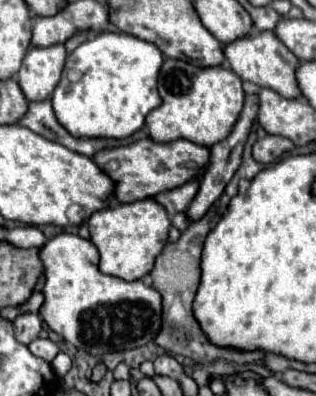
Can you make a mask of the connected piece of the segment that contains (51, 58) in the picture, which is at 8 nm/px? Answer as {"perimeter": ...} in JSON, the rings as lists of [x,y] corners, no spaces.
{"perimeter":[[[52,44],[48,48],[32,46],[16,74],[16,80],[30,102],[44,100],[52,94],[54,86],[60,80],[62,68],[66,60],[64,44]]]}

